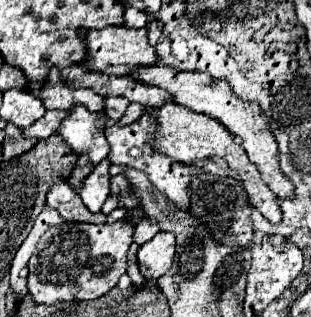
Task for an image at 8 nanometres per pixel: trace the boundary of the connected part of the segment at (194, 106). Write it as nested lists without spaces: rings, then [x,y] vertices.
[[[153,66],[145,68],[145,72],[133,72],[135,80],[141,80],[149,86],[159,86],[165,88],[173,94],[177,104],[185,104],[185,108],[193,112],[207,114],[215,120],[219,120],[233,136],[239,136],[243,142],[245,152],[249,154],[249,160],[259,168],[261,178],[269,184],[269,188],[279,196],[279,198],[295,198],[293,184],[291,180],[281,172],[279,168],[279,148],[273,138],[269,118],[263,114],[257,102],[245,102],[235,96],[227,80],[217,80],[205,72],[191,72],[191,70],[175,70],[171,66]]]

